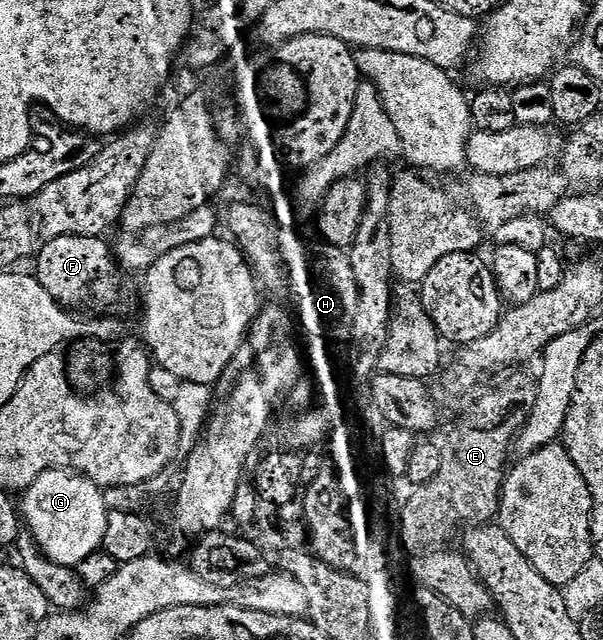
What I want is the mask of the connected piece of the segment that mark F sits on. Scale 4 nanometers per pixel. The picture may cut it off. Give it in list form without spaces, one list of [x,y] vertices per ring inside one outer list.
[[[58,236],[52,240],[42,241],[34,257],[36,260],[33,275],[64,310],[111,310],[114,304],[122,302],[125,276],[119,264],[116,263],[112,247],[105,241],[103,236]]]

